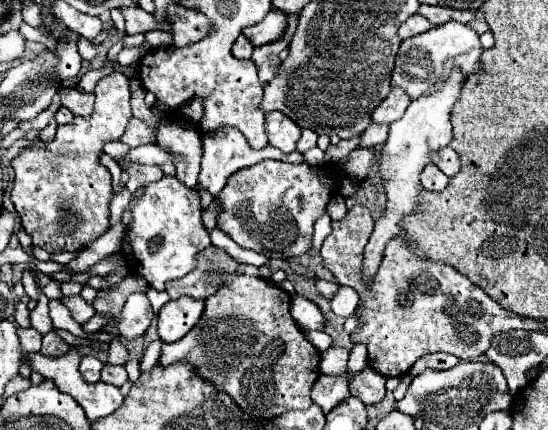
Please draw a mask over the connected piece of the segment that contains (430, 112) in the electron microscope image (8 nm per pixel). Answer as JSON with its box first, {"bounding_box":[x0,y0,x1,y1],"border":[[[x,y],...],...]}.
{"bounding_box":[363,67,465,285],"border":[[[453,67],[449,77],[443,81],[443,85],[433,91],[431,95],[423,95],[415,99],[405,115],[389,125],[389,139],[385,147],[381,149],[381,177],[385,181],[385,193],[387,193],[387,209],[385,215],[375,223],[375,231],[369,237],[369,243],[365,247],[365,259],[363,259],[363,279],[365,285],[373,281],[373,275],[377,273],[377,267],[381,265],[381,255],[385,251],[385,243],[393,239],[395,235],[401,235],[403,229],[397,225],[401,215],[413,213],[417,207],[417,197],[419,197],[419,173],[421,169],[431,161],[429,155],[431,151],[437,151],[439,147],[449,145],[451,141],[451,109],[453,103],[457,103],[461,91],[465,85],[465,75],[461,67]]]}

